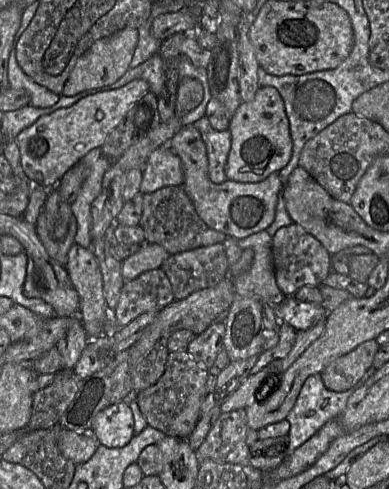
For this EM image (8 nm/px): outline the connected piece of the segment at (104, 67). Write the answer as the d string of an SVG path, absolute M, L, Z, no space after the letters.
M123 29L96 40L74 65L62 90L65 97L82 91L108 86L116 82L129 69L138 42L137 29Z

